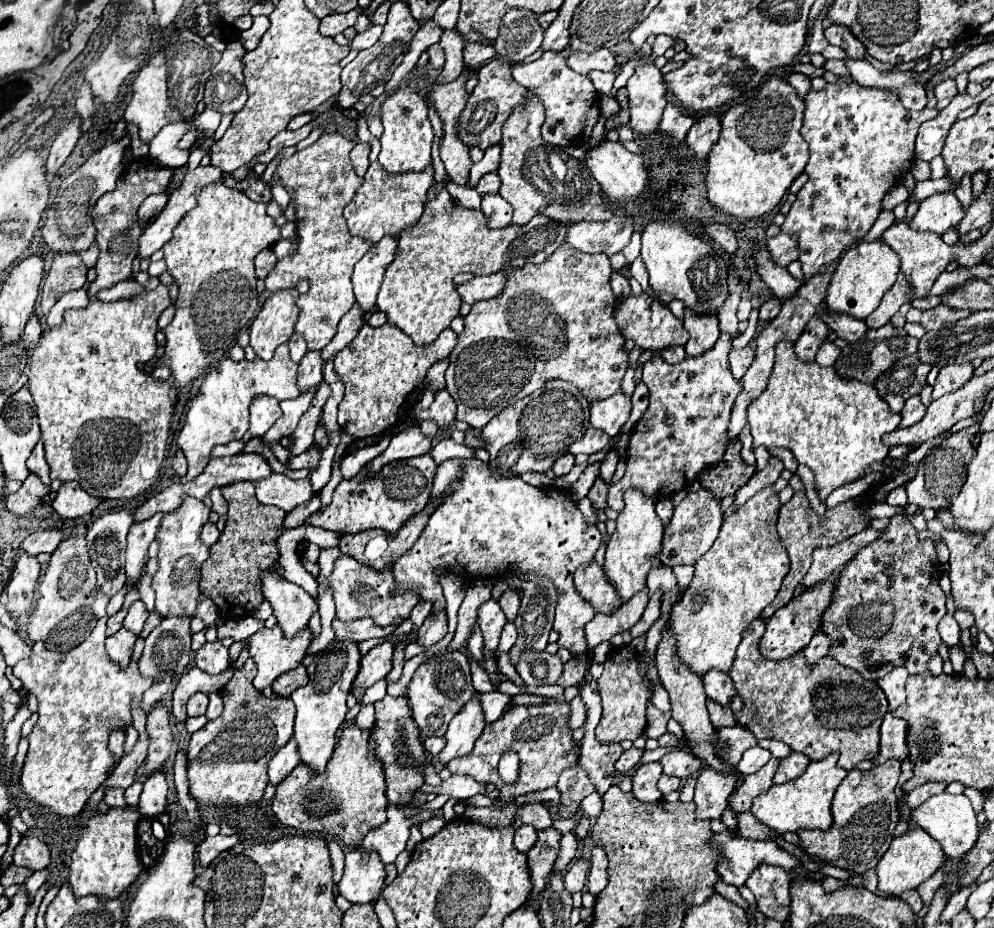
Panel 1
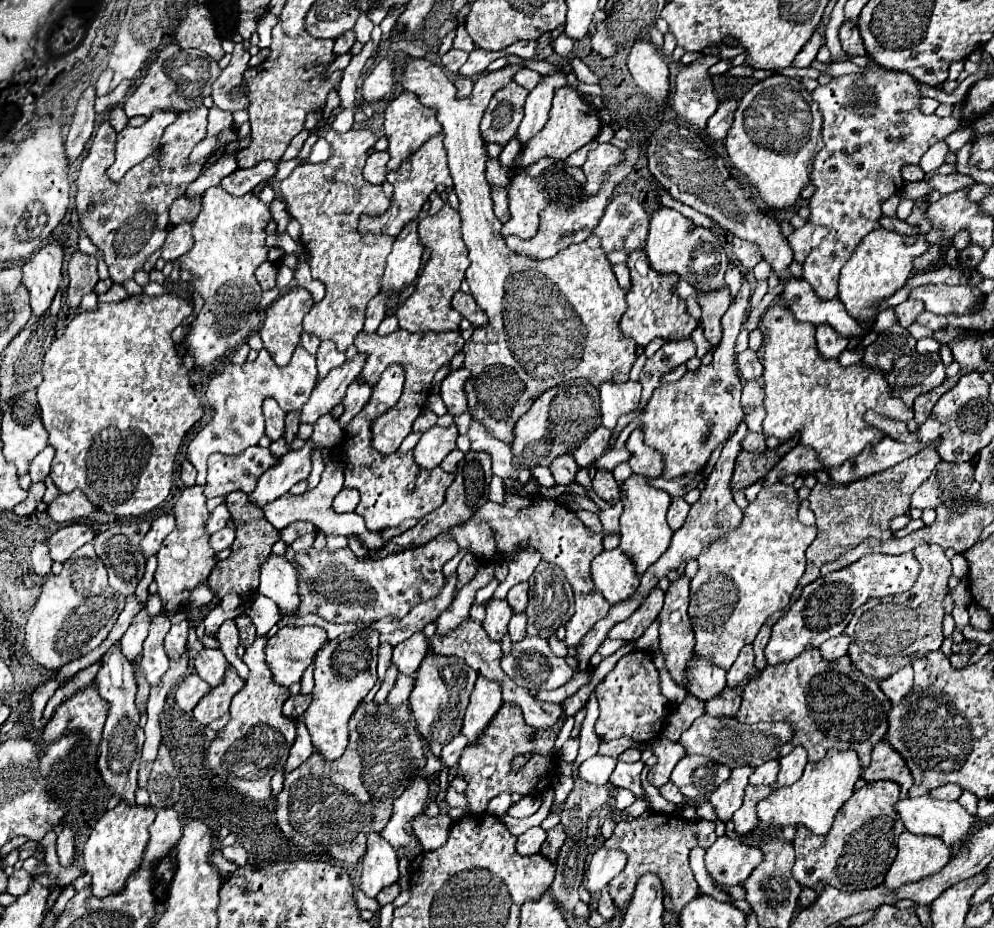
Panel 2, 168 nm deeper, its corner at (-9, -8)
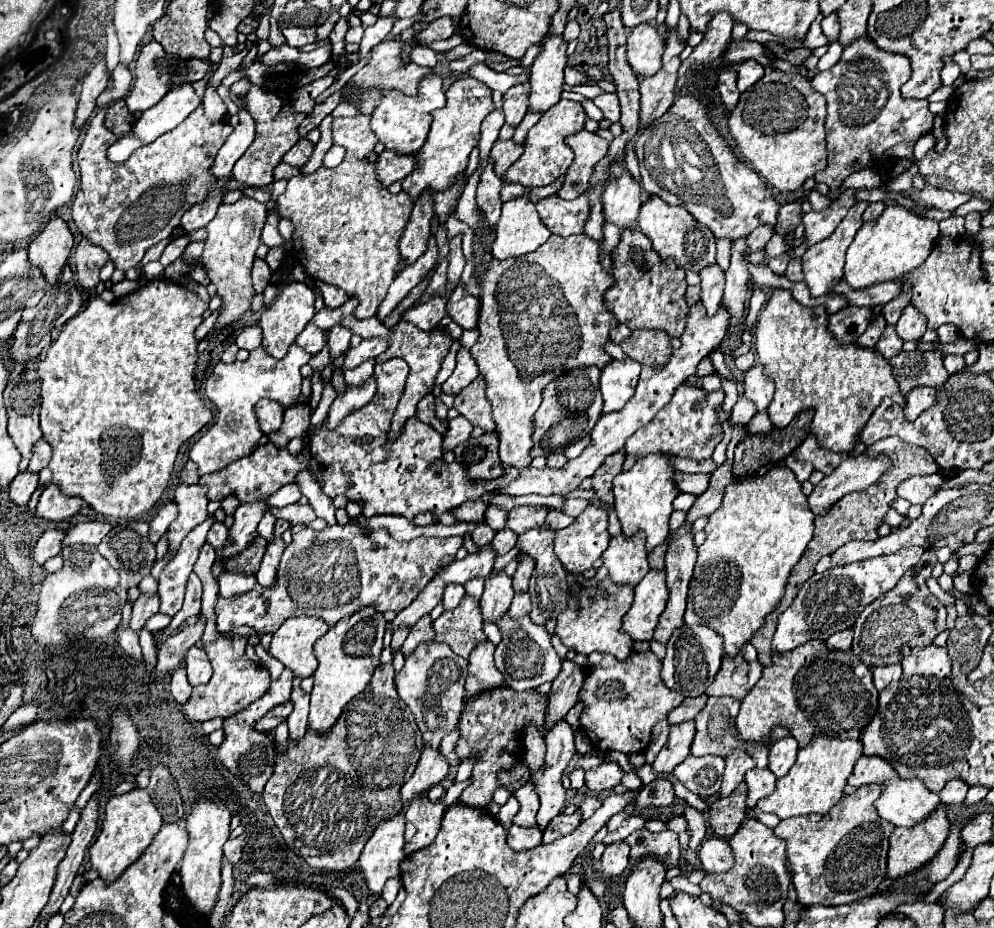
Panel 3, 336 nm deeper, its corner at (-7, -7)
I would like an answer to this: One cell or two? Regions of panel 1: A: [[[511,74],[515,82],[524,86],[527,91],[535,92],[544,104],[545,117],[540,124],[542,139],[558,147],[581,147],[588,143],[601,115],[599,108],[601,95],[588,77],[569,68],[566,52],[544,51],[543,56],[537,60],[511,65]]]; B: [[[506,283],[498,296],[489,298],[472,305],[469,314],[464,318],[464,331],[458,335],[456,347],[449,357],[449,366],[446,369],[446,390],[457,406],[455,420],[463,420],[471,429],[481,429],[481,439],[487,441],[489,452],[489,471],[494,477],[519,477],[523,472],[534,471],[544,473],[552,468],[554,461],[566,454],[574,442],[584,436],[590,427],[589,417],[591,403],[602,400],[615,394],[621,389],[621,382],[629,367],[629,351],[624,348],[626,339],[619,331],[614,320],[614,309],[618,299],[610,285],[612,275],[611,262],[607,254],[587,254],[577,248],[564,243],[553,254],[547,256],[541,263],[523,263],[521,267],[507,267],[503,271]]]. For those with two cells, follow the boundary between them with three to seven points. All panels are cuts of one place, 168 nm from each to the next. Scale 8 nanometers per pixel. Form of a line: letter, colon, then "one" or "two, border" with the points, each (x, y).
A: one
B: two, border (591, 402), (573, 383), (556, 378), (514, 403), (504, 406), (481, 429)

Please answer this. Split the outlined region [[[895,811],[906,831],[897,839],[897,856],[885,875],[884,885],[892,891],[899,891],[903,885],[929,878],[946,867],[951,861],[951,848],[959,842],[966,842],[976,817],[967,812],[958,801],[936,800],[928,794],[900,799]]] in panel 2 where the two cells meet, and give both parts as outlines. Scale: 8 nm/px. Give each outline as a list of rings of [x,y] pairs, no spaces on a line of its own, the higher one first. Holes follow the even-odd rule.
[[[928,794],[918,796],[918,798],[900,799],[895,806],[895,811],[903,821],[906,831],[921,836],[935,836],[943,840],[948,849],[953,848],[959,842],[966,842],[971,835],[971,828],[975,824],[976,817],[967,812],[958,801],[936,800]]]
[[[904,831],[897,839],[897,856],[885,875],[884,885],[887,889],[899,891],[903,885],[919,882],[940,872],[951,857],[951,849],[943,840]]]

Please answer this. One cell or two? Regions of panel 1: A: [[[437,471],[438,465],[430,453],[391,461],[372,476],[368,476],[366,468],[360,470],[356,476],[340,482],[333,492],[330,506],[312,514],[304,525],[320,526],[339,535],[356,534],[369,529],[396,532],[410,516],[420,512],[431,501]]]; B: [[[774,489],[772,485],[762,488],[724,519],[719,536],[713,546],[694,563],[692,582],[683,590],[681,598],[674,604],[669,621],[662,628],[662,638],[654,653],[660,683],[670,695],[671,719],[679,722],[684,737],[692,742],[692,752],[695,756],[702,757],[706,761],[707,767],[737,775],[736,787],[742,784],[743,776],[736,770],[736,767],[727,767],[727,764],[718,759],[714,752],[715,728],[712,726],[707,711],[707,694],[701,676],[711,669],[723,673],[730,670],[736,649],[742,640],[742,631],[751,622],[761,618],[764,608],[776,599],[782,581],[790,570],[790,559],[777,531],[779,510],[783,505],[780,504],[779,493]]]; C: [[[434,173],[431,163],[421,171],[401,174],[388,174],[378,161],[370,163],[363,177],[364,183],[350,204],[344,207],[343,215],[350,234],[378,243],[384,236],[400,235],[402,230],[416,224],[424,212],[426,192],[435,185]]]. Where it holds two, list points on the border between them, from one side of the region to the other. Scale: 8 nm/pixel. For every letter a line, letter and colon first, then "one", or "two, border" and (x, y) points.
A: one
B: two, border (668, 622), (668, 630), (677, 640), (677, 655), (700, 676)
C: one

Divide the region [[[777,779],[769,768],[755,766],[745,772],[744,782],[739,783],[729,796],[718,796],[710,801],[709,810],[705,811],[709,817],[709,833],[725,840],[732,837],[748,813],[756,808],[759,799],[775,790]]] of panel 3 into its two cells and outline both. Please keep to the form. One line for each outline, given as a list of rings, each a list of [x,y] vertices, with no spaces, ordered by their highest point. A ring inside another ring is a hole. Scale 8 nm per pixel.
[[[755,766],[754,769],[745,772],[744,783],[748,787],[746,806],[749,812],[756,808],[759,799],[770,795],[775,790],[777,779],[777,776],[769,771],[769,768],[759,769]]]
[[[742,782],[729,796],[718,796],[710,801],[709,810],[705,811],[709,823],[709,833],[725,840],[732,837],[741,822],[748,817],[746,806],[747,785]]]

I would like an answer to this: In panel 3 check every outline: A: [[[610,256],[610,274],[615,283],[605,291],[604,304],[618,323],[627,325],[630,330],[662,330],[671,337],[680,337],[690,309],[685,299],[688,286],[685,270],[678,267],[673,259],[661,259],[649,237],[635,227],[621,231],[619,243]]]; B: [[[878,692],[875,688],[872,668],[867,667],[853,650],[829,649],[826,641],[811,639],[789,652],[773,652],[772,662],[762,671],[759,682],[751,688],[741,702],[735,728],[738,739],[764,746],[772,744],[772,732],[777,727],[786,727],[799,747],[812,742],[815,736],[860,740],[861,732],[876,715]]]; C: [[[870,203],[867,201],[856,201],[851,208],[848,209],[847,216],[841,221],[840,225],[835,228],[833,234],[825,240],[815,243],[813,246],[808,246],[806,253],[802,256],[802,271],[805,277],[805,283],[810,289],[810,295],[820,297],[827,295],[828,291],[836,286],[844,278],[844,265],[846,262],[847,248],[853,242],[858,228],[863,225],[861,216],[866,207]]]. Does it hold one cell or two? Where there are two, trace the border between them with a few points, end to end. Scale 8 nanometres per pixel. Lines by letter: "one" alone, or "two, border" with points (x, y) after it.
A: one
B: one
C: one

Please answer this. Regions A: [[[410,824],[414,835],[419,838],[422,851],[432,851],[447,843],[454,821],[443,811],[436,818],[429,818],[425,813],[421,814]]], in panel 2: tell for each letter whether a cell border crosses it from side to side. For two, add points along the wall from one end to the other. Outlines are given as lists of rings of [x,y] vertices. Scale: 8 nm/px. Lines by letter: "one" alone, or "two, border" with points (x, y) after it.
A: one

